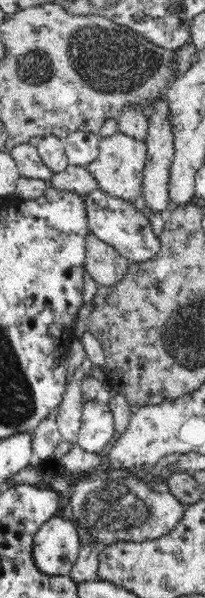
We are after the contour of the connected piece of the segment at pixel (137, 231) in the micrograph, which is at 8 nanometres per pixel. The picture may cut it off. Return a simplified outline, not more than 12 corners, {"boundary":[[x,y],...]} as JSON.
{"boundary":[[100,189],[82,194],[91,235],[130,261],[161,243],[148,215]]}

